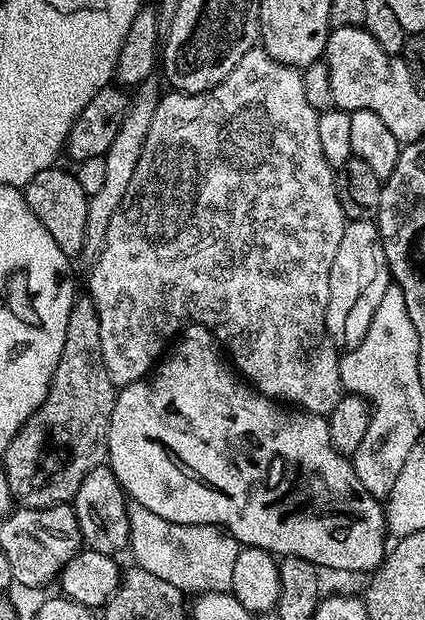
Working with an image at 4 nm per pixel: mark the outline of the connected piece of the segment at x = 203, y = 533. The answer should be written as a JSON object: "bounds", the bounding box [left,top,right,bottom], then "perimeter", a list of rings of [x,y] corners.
{"bounds":[127,500,242,595],"perimeter":[[[134,500],[128,502],[127,515],[131,527],[129,550],[137,568],[157,575],[158,579],[166,579],[192,595],[231,590],[236,557],[242,547],[227,530],[208,524],[174,524]]]}

